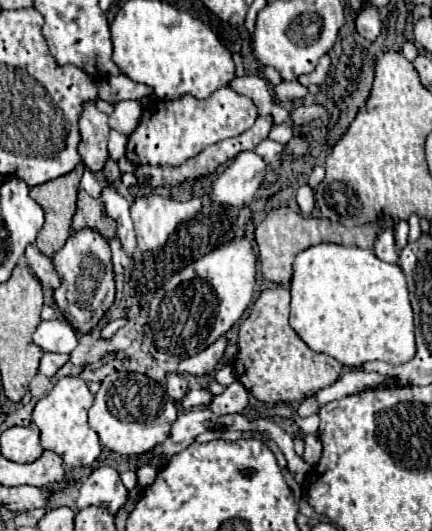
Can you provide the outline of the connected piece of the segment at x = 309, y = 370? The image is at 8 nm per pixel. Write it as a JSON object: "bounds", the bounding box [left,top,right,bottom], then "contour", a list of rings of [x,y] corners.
{"bounds":[234,285,342,405],"contour":[[[284,285],[264,289],[238,329],[238,353],[234,359],[236,379],[248,389],[250,395],[266,405],[302,401],[306,395],[338,381],[342,373],[342,365],[334,357],[312,351],[296,335],[288,323],[288,311],[290,289]]]}

